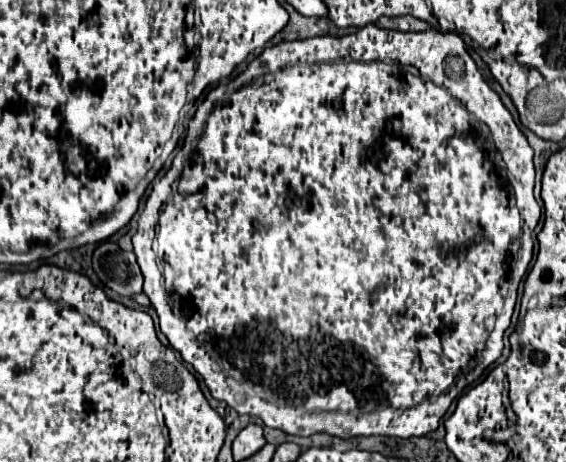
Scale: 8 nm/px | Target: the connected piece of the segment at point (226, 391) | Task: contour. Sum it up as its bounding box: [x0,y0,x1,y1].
[133,24,541,438]

